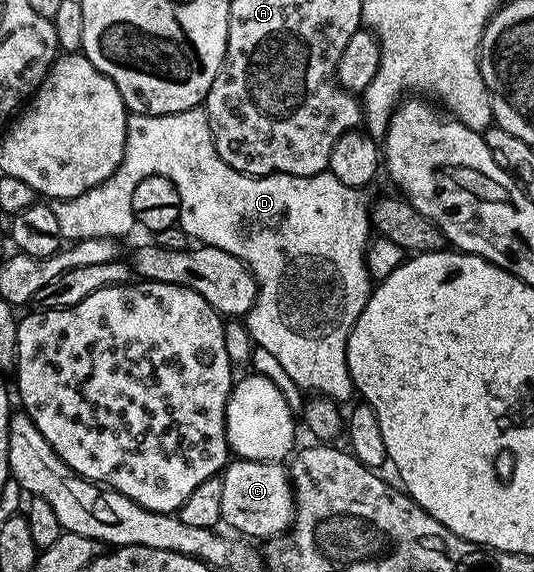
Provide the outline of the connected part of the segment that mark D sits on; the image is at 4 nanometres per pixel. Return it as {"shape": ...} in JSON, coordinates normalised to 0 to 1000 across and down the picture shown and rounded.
{"shape":[[[373,184],[350,194],[322,198],[320,201],[253,201],[243,198],[236,205],[236,274],[225,281],[225,288],[210,302],[210,309],[202,309],[187,323],[180,323],[142,344],[107,350],[105,367],[118,420],[170,418],[182,411],[228,414],[228,409],[236,404],[236,383],[240,386],[245,381],[243,346],[249,341],[249,332],[255,330],[255,323],[262,322],[266,311],[273,311],[279,306],[305,306],[328,320],[328,327],[335,334],[337,399],[341,397],[345,409],[358,411],[363,421],[369,421],[373,427],[403,432],[404,435],[419,435],[419,442],[434,442],[434,449],[449,449],[455,460],[468,469],[468,476],[476,479],[476,490],[483,493],[483,523],[476,528],[476,538],[468,542],[466,551],[459,552],[457,558],[463,575],[468,577],[470,589],[478,593],[474,598],[481,605],[502,610],[532,638],[534,650],[547,659],[547,666],[567,685],[594,687],[597,692],[627,701],[642,701],[640,698],[655,696],[655,699],[661,699],[667,685],[659,659],[652,652],[648,605],[652,603],[652,589],[659,582],[659,575],[667,568],[682,533],[693,524],[697,507],[697,490],[685,469],[685,435],[697,423],[697,392],[689,355],[678,350],[680,336],[669,327],[644,323],[644,316],[629,316],[629,309],[616,302],[599,306],[519,304],[487,306],[481,309],[451,306],[442,295],[434,295],[425,288],[404,267],[404,253],[390,219],[384,185]]]}

